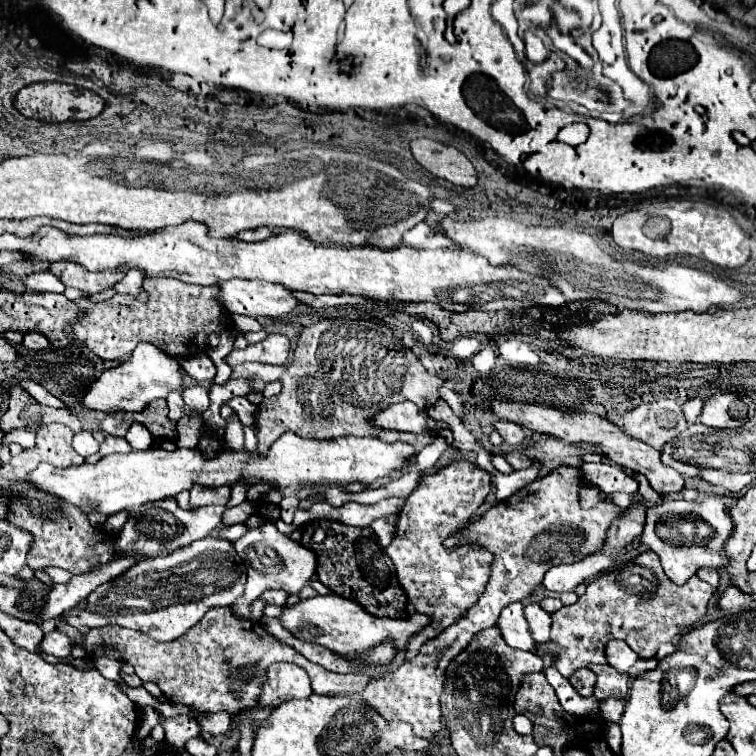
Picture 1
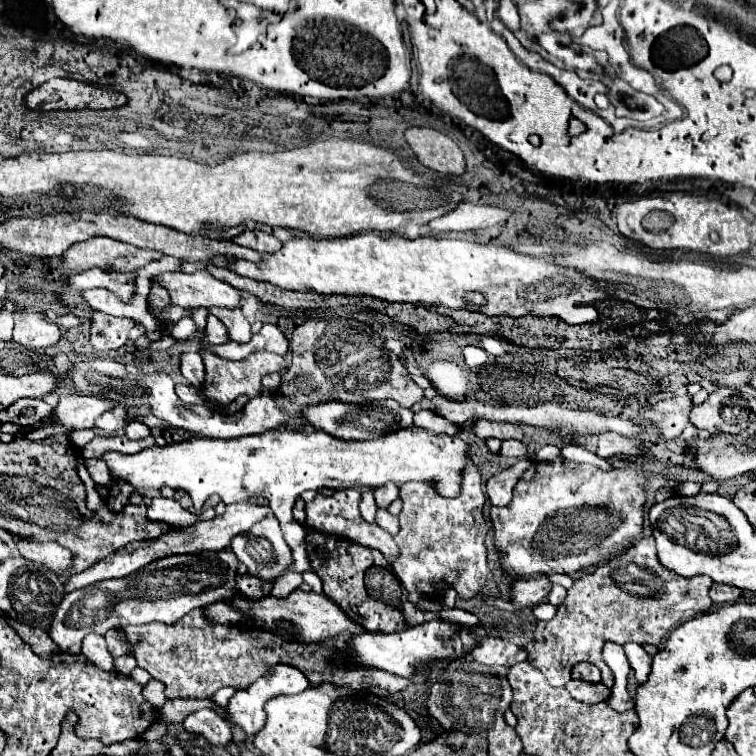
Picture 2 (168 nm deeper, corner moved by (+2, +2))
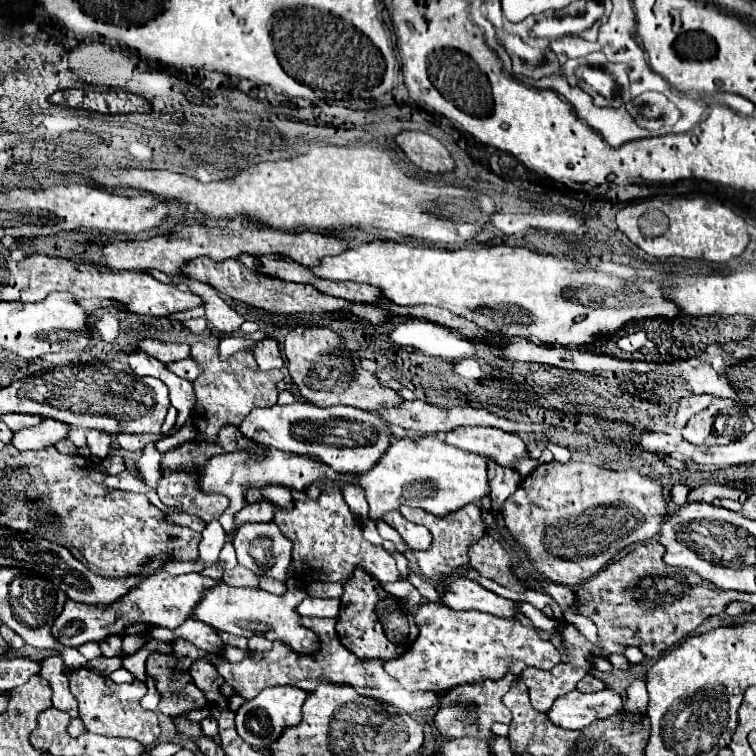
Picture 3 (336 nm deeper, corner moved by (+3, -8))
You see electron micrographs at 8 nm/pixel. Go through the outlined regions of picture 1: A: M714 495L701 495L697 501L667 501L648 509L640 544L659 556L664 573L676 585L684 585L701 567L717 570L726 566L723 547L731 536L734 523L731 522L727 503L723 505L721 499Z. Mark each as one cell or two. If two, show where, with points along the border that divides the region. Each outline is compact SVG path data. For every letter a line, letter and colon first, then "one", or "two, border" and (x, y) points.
A: one

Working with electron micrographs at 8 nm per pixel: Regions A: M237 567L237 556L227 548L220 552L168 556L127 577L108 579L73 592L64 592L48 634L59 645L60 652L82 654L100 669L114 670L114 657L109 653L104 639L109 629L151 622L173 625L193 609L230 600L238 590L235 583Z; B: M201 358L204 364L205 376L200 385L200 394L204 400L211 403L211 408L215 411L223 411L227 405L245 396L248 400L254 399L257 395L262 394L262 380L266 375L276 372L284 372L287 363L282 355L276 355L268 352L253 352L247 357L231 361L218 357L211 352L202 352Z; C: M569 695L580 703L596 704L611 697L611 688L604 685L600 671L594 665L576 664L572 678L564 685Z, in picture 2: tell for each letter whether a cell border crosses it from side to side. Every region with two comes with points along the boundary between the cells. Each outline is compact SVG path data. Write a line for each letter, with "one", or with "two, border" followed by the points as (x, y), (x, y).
A: two, border (103, 636), (90, 632), (81, 641), (80, 653)
B: one
C: two, border (571, 679), (586, 680), (601, 682)

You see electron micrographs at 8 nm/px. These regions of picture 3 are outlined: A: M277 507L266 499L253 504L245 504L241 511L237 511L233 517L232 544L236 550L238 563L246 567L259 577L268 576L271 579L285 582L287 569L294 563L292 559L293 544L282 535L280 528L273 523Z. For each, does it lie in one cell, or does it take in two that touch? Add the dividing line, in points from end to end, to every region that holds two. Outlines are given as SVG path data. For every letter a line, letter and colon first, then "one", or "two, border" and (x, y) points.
A: two, border (272, 522), (247, 522), (235, 530)

